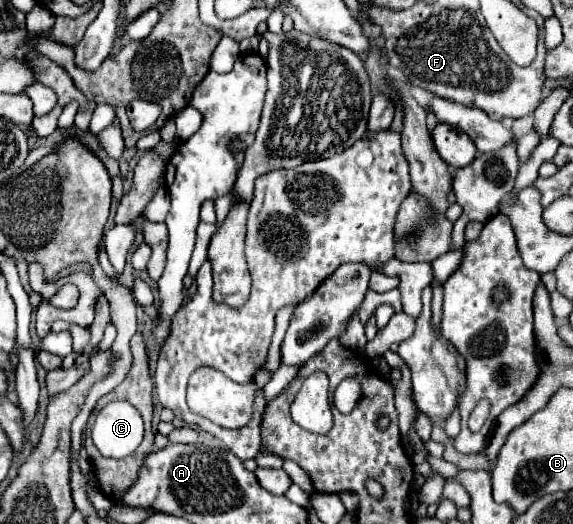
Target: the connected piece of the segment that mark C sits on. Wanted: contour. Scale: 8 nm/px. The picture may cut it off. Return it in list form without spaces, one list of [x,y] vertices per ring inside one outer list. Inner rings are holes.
[[[114,401],[100,409],[92,427],[92,439],[104,457],[126,457],[142,441],[140,413],[126,401]]]

